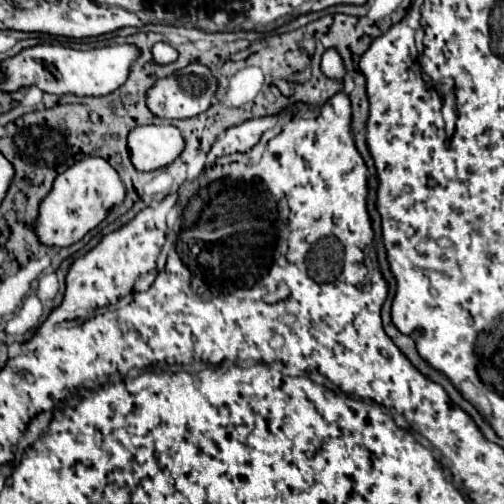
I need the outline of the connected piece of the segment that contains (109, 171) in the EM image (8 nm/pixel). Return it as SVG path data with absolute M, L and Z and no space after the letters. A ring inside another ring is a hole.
M86 157L66 169L60 177L56 177L52 191L40 203L40 217L36 223L36 235L40 243L54 247L68 247L80 241L88 231L92 231L98 223L102 223L108 211L114 205L120 205L126 197L126 187L120 181L120 175L108 161L100 157Z

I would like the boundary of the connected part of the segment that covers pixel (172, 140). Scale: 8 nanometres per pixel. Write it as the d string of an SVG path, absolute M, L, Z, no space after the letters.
M144 125L128 135L130 159L138 171L154 171L174 163L184 147L182 131L174 125Z

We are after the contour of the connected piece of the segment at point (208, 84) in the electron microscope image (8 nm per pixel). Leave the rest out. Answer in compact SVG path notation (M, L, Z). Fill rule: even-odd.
M192 63L180 73L174 73L172 77L166 77L164 81L156 81L156 85L148 91L148 107L154 115L164 119L190 119L200 113L204 113L218 91L218 79L212 75L212 71L206 65Z

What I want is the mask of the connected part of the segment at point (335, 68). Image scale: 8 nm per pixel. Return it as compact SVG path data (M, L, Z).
M328 49L322 57L322 73L330 79L342 79L344 77L344 63L340 55L334 49Z

